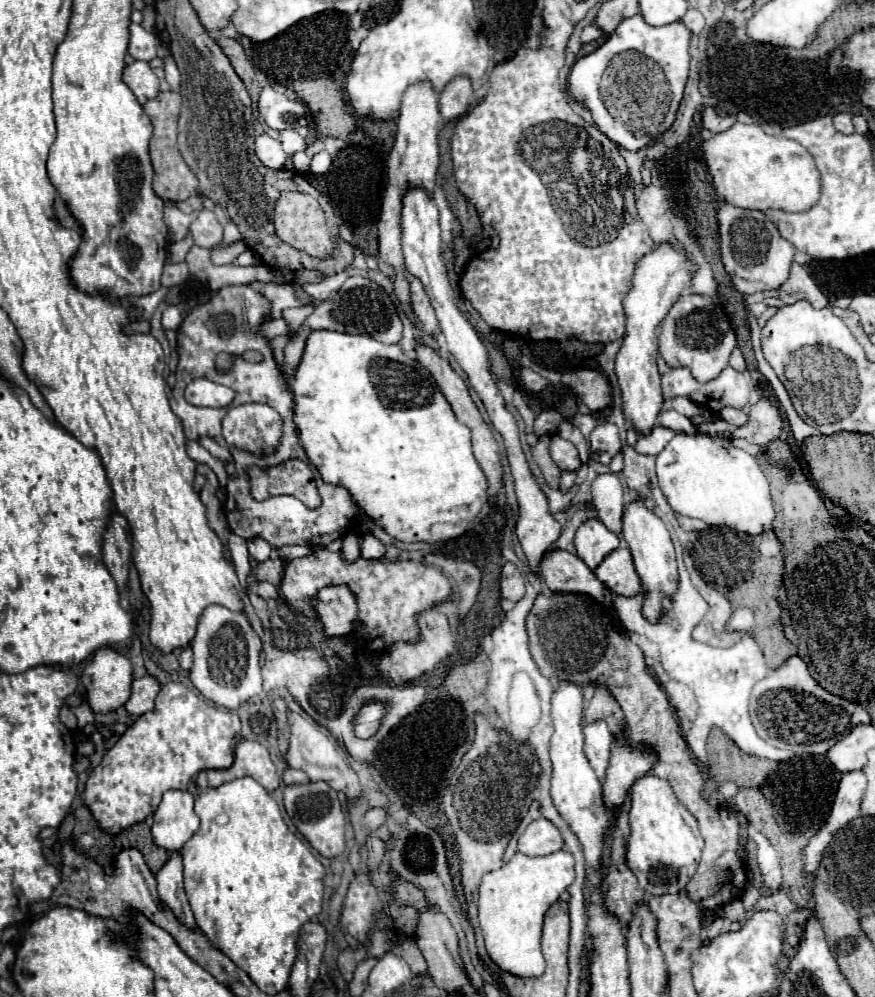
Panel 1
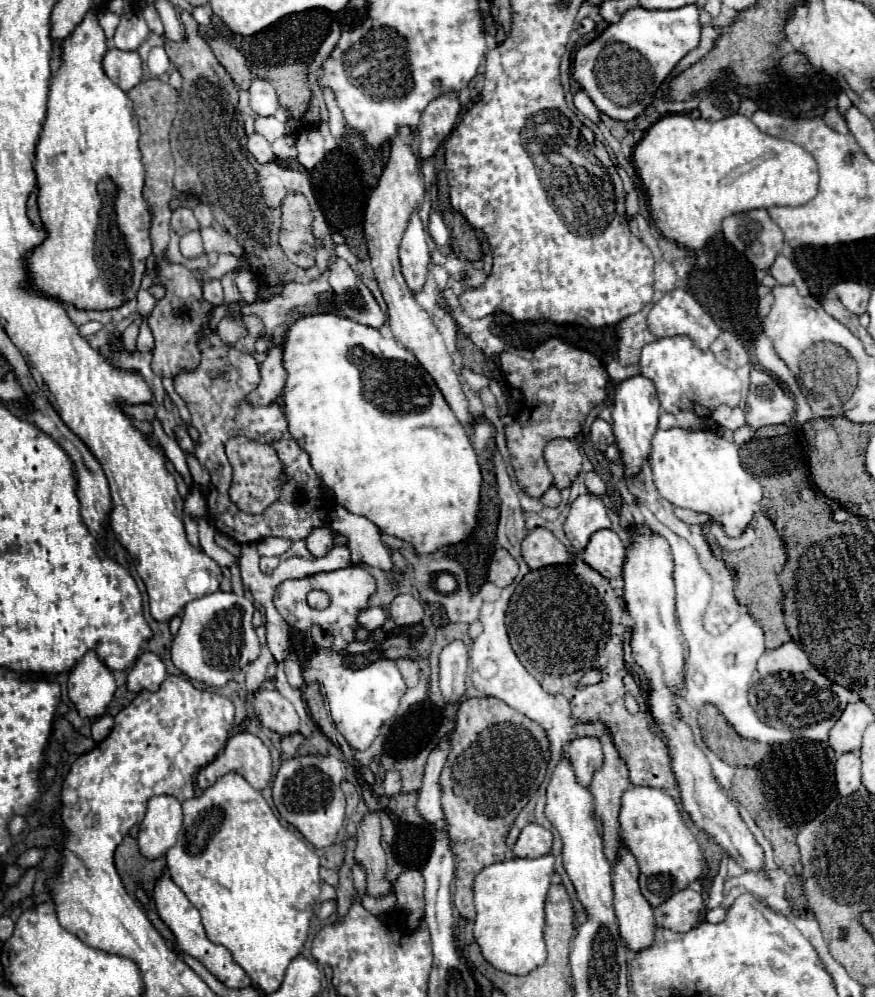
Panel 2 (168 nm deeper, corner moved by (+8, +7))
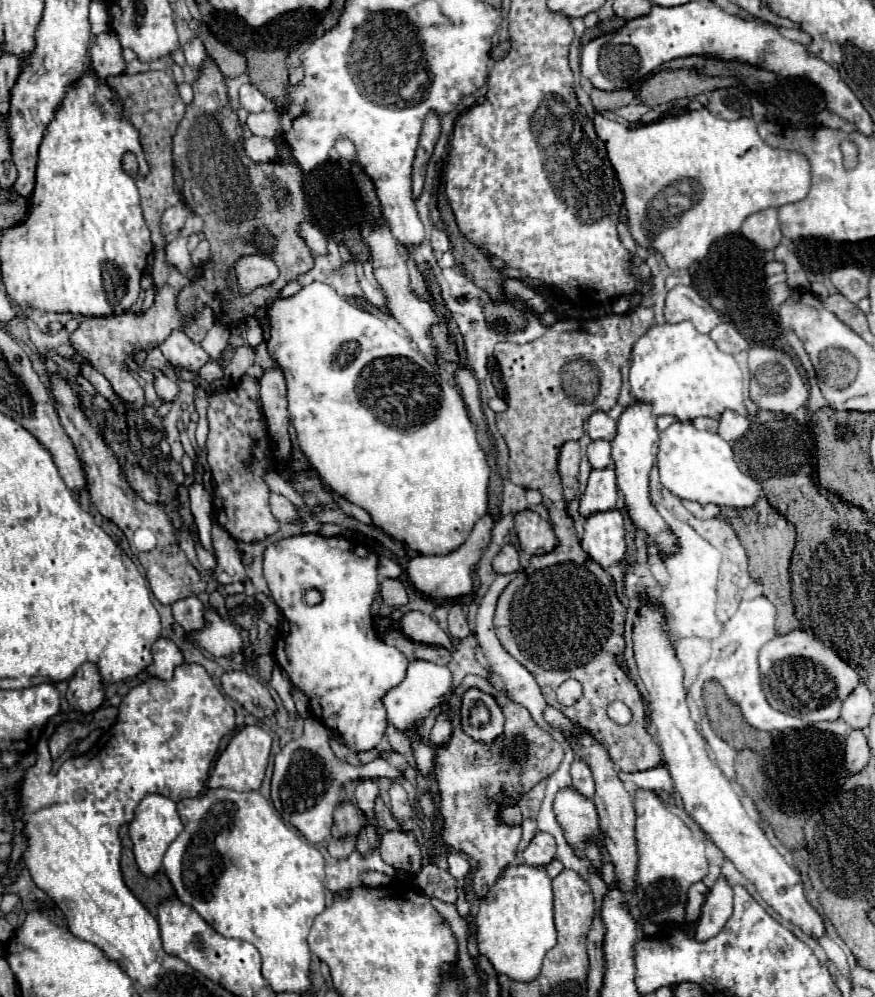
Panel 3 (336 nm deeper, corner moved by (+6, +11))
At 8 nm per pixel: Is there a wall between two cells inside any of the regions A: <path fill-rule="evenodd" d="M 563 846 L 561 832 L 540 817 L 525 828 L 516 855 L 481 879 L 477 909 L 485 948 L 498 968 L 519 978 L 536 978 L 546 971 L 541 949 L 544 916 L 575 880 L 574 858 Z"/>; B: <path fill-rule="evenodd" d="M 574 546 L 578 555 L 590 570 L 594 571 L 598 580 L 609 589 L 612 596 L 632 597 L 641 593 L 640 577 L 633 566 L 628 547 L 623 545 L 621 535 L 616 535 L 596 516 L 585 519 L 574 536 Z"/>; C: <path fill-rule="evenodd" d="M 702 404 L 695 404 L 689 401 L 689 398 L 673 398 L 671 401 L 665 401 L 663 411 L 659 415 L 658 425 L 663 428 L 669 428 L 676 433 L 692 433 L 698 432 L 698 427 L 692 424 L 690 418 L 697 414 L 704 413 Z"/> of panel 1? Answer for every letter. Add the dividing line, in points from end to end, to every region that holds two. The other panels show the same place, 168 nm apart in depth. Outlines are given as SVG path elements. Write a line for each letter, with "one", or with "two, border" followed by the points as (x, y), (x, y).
A: two, border (562, 849), (557, 849), (545, 855), (525, 855), (517, 851)
B: two, border (622, 545), (612, 549), (599, 562), (595, 570)
C: two, border (663, 411), (667, 408), (675, 409), (688, 419)

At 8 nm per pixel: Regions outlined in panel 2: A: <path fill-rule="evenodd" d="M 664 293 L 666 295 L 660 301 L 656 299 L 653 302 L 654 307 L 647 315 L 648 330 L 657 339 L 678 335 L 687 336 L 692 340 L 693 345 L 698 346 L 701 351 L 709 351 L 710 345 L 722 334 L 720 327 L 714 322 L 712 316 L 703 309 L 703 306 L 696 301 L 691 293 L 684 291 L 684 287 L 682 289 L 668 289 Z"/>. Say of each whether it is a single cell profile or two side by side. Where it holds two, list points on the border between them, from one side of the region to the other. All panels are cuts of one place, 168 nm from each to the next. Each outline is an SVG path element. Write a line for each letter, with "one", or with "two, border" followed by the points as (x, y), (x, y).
A: one

